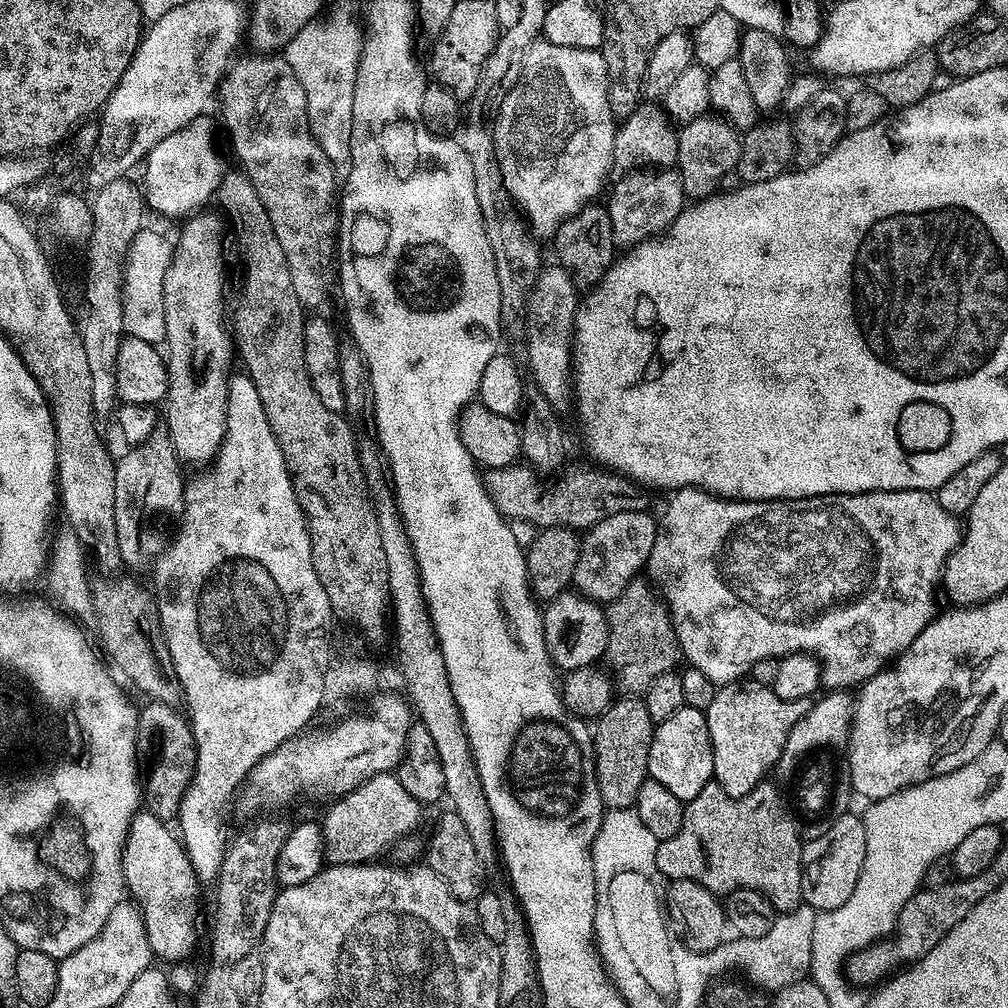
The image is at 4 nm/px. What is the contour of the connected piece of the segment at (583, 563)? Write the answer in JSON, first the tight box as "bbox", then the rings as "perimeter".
{"bbox":[572,511,657,602],"perimeter":[[[651,511],[610,514],[583,533],[578,554],[578,566],[574,566],[572,584],[581,596],[597,602],[610,602],[626,590],[626,586],[647,565],[656,537],[657,517]]]}

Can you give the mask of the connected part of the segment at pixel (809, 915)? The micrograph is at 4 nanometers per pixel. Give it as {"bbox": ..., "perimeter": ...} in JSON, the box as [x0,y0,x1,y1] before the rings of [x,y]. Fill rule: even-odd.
{"bbox":[732,902,816,992],"perimeter":[[[802,902],[794,911],[777,915],[770,930],[761,938],[733,937],[732,940],[736,944],[748,944],[748,964],[740,960],[734,970],[753,975],[759,983],[754,982],[770,992],[780,991],[794,982],[807,979],[812,969],[810,959],[813,953],[816,913],[816,909]]]}

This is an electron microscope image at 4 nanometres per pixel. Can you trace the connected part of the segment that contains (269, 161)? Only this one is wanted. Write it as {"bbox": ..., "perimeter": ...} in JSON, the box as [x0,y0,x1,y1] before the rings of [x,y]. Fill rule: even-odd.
{"bbox":[218,54,340,310],"perimeter":[[[256,54],[260,56],[240,56],[237,55],[235,59],[229,63],[228,68],[224,71],[224,77],[220,80],[220,87],[218,89],[218,112],[219,115],[224,115],[224,124],[228,127],[228,136],[232,139],[232,148],[236,151],[236,156],[240,159],[239,167],[244,171],[245,174],[250,178],[250,182],[254,186],[254,190],[258,190],[258,198],[262,198],[262,206],[266,206],[266,215],[270,218],[270,226],[274,226],[274,235],[278,237],[278,242],[282,246],[282,254],[286,254],[286,266],[290,266],[290,282],[294,282],[294,294],[298,294],[298,302],[305,310],[316,310],[320,303],[327,298],[328,295],[333,295],[334,285],[338,280],[338,233],[340,230],[340,205],[338,203],[338,179],[335,176],[334,166],[331,165],[330,158],[326,156],[325,150],[322,150],[322,146],[316,141],[314,133],[311,132],[310,122],[307,116],[307,104],[306,104],[306,93],[302,90],[302,85],[298,82],[297,75],[294,74],[294,70],[284,60],[283,55],[280,54]]]}

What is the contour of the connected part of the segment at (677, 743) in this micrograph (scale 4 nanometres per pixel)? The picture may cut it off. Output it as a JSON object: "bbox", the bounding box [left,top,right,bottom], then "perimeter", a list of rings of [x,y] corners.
{"bbox":[648,706,714,802],"perimeter":[[[687,706],[674,710],[670,718],[655,725],[650,742],[648,775],[653,780],[662,782],[674,798],[685,802],[695,798],[702,786],[713,783],[714,750],[710,742],[708,717],[701,709]]]}

